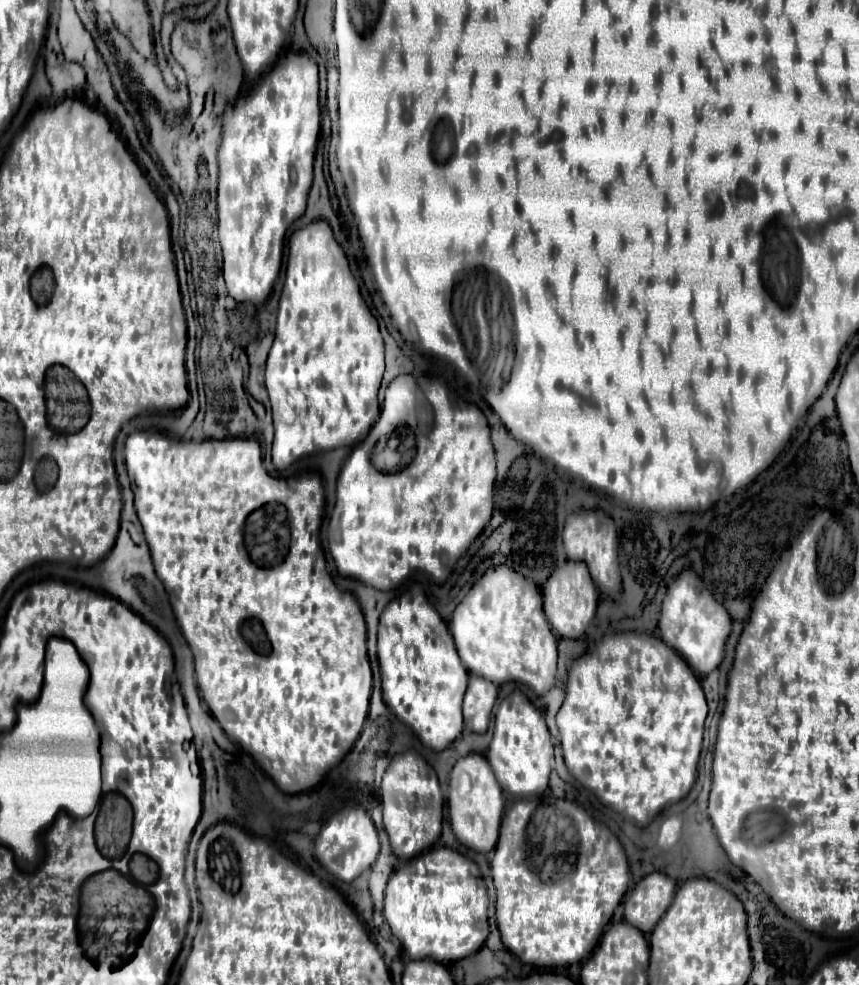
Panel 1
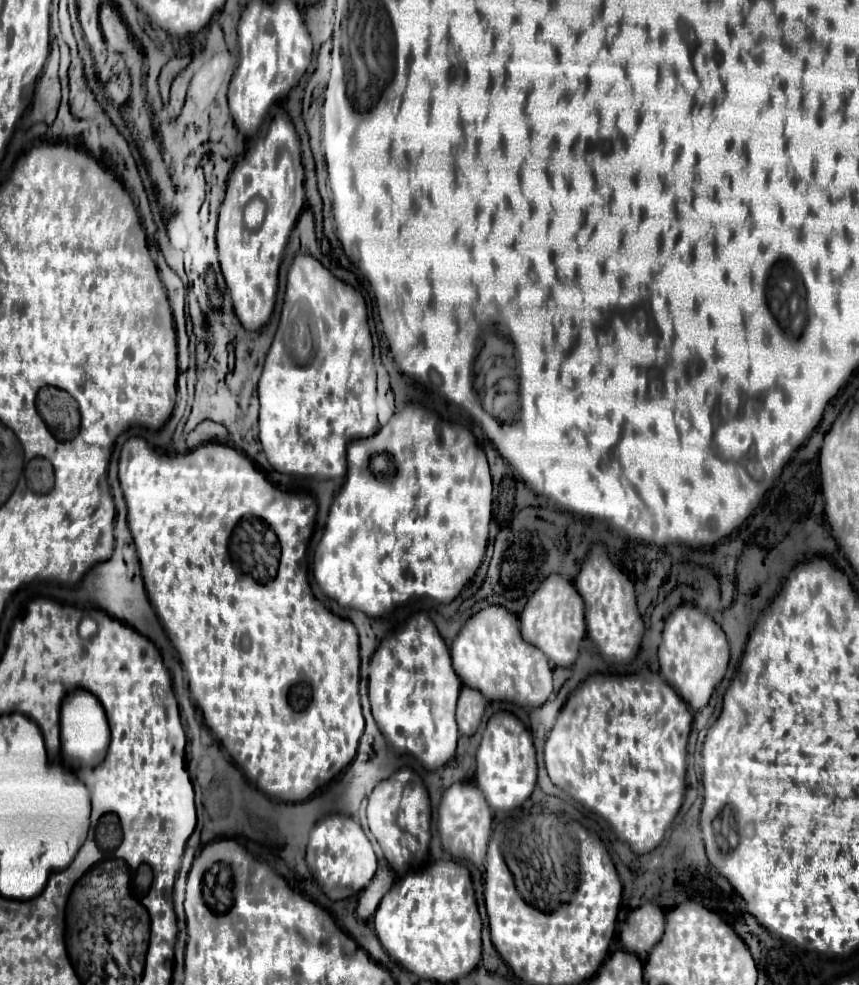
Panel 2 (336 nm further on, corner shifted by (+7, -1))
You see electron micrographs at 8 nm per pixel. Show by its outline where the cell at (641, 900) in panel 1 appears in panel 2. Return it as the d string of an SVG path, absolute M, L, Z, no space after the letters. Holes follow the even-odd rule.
M644 903L634 909L620 931L620 941L626 951L644 957L664 933L664 909L656 903Z

